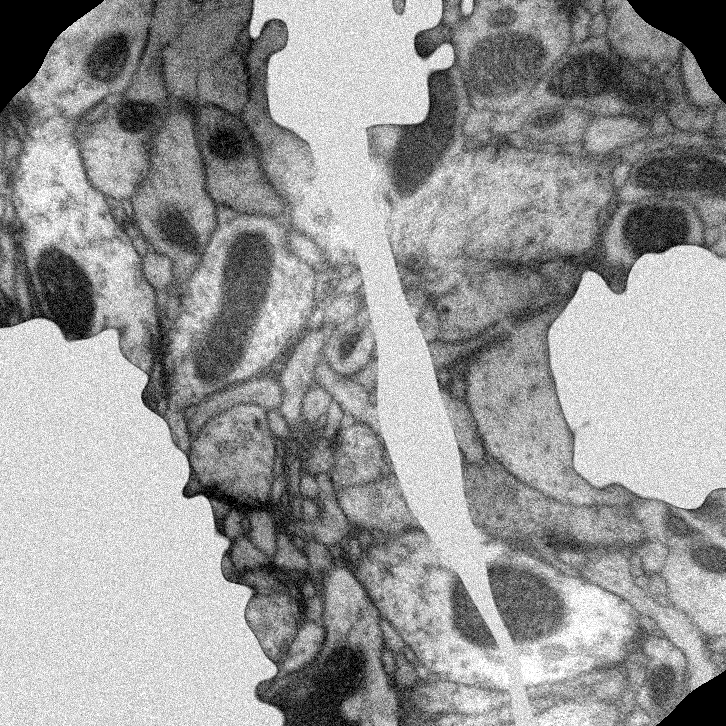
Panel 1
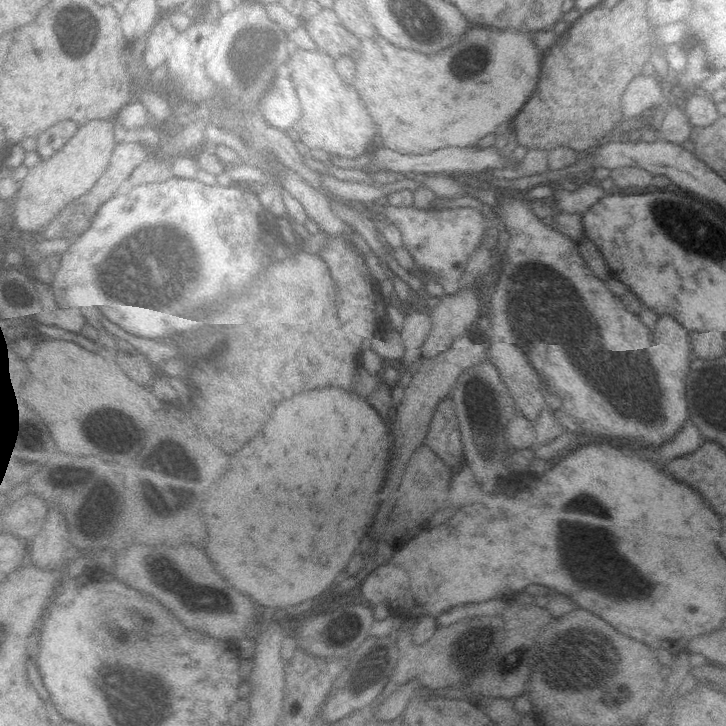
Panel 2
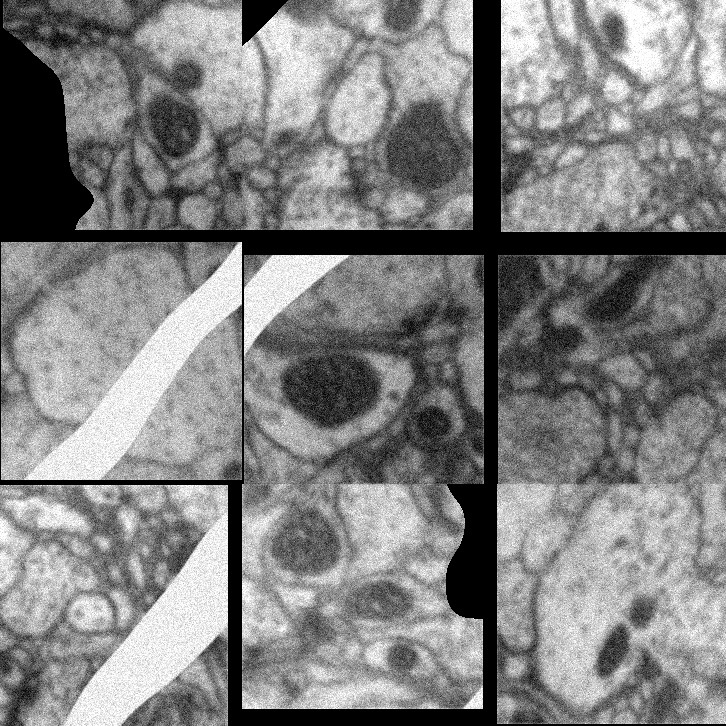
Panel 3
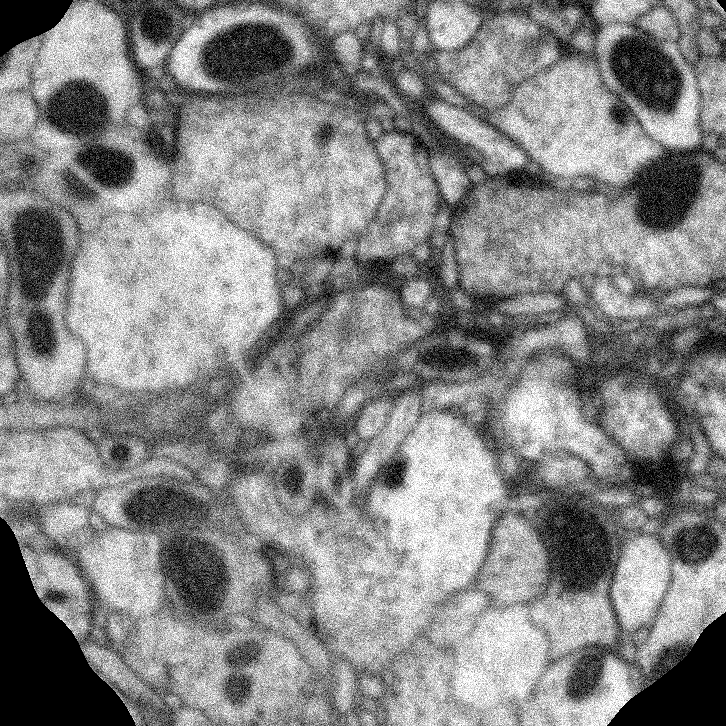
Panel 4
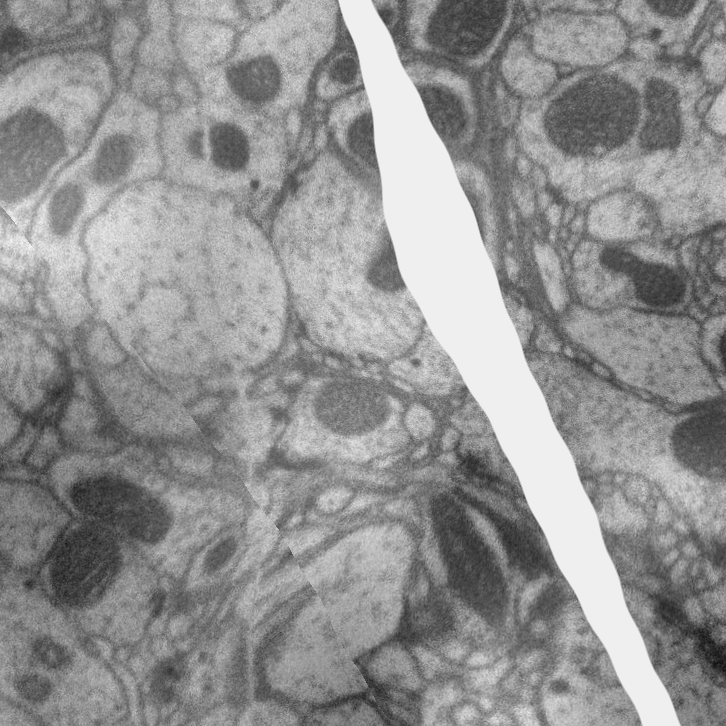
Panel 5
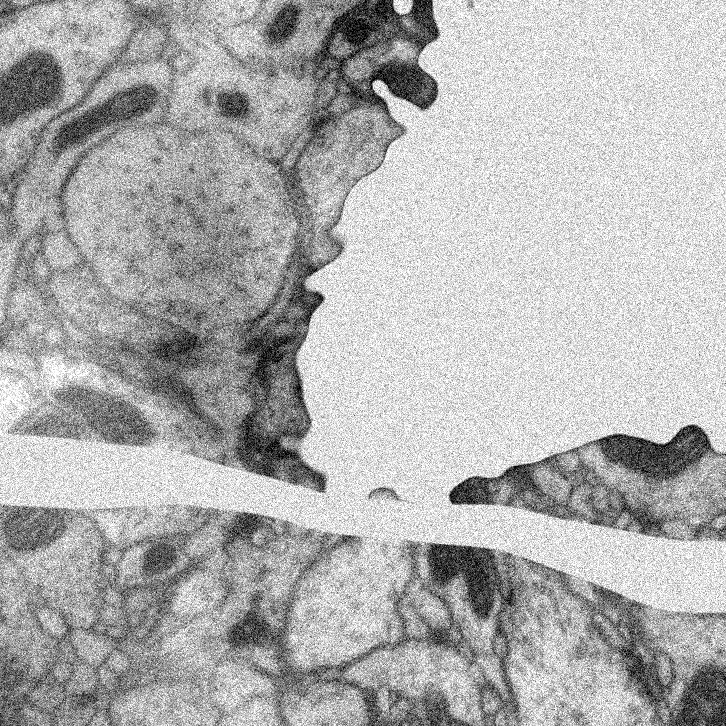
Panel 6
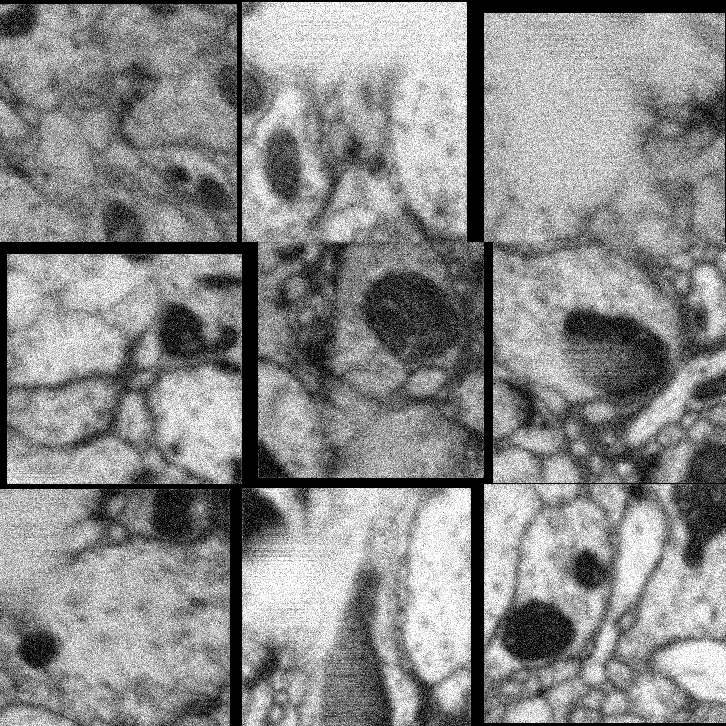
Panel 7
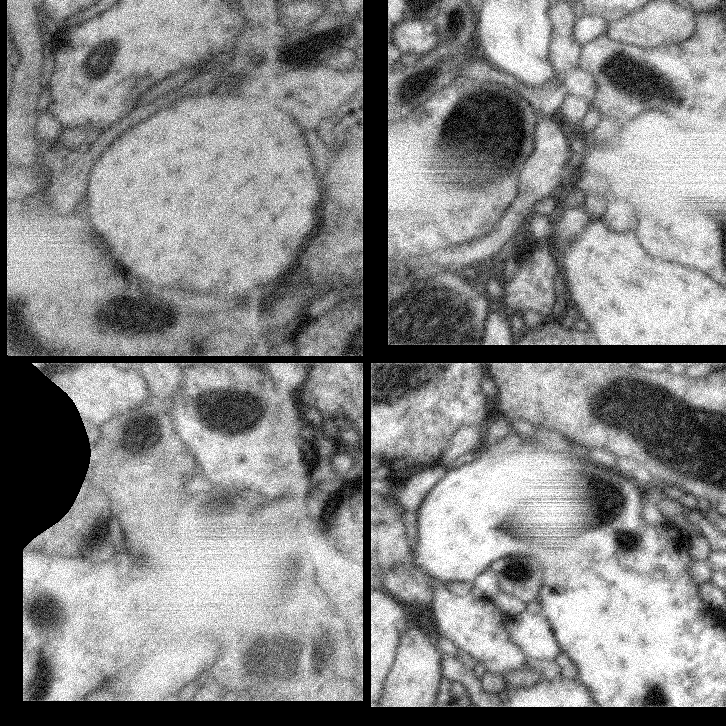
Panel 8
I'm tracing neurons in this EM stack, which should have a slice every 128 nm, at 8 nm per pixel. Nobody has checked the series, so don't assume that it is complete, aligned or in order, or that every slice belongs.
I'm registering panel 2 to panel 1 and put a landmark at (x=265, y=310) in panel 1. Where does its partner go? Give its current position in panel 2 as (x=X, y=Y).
(x=589, y=386)

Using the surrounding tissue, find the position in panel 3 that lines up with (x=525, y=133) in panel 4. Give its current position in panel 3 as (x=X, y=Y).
(x=14, y=531)

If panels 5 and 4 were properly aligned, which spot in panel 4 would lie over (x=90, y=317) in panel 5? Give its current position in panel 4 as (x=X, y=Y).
(x=70, y=387)

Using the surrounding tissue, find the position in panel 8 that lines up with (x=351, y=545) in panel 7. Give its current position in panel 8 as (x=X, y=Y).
(x=596, y=421)

